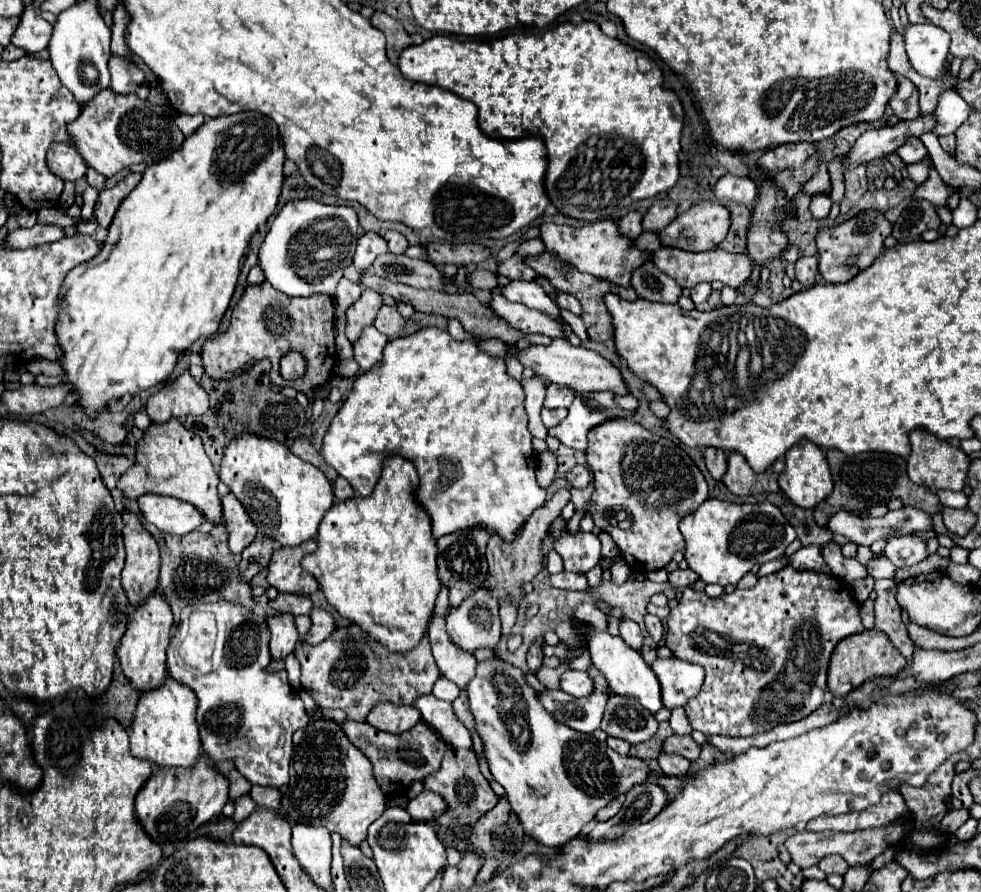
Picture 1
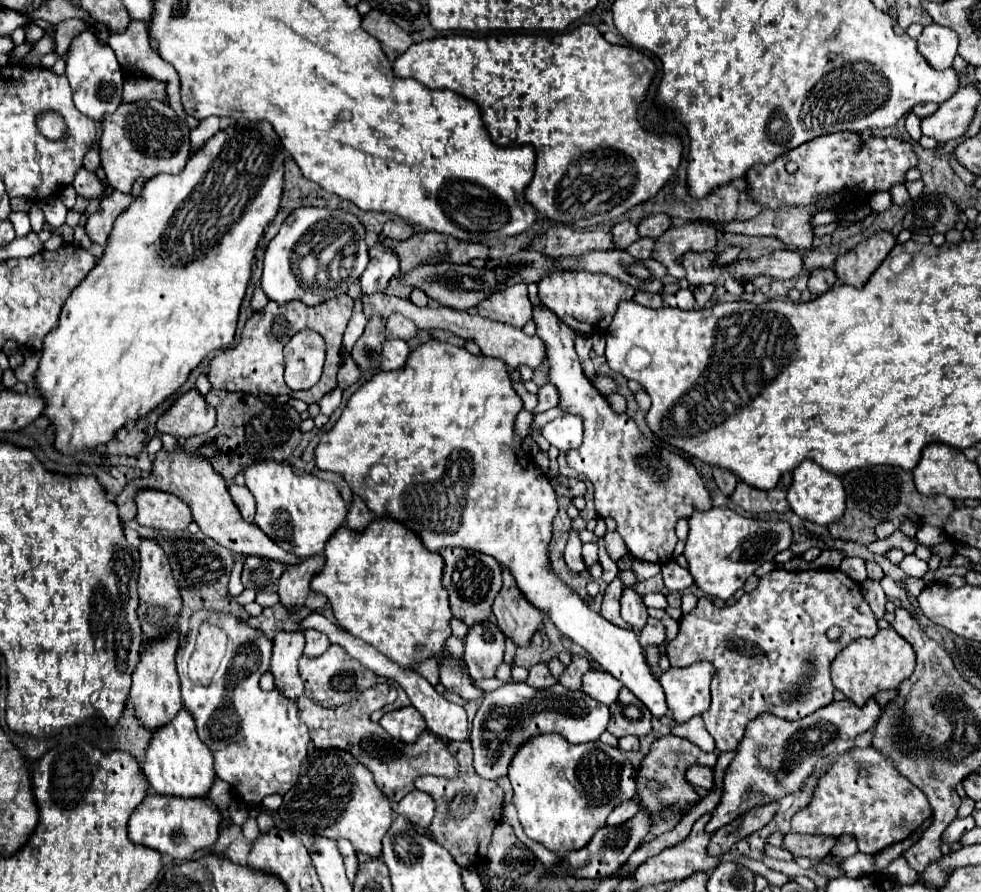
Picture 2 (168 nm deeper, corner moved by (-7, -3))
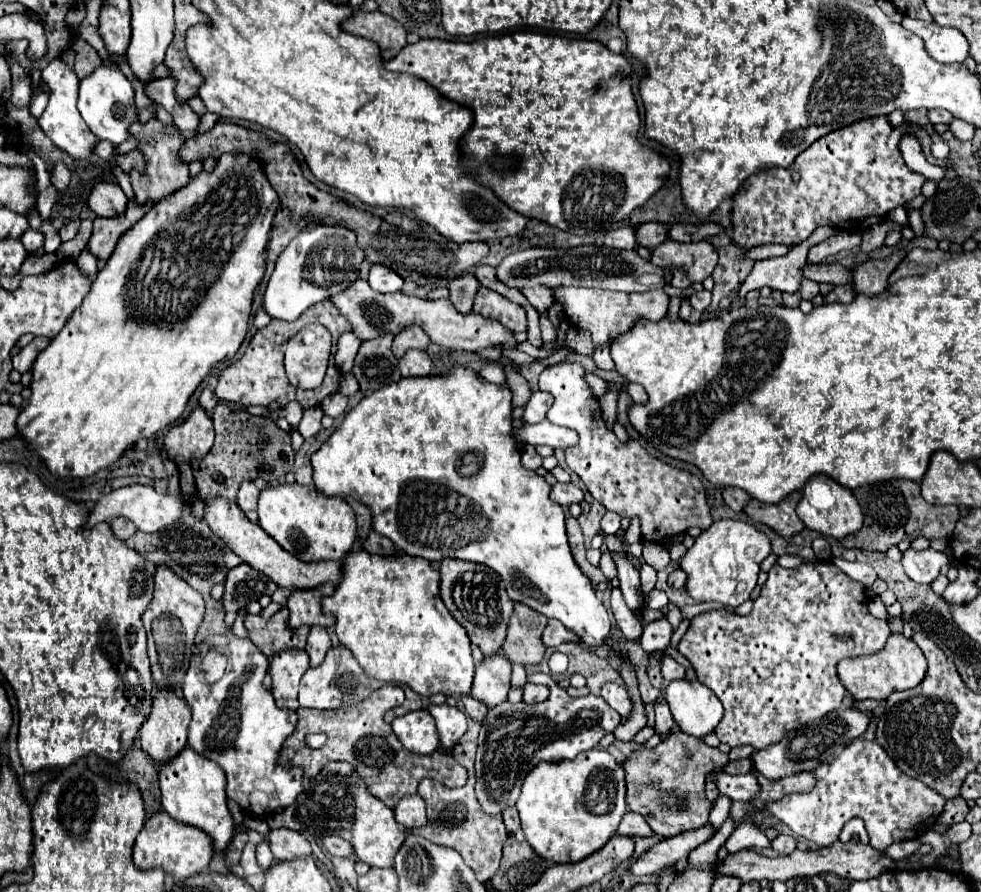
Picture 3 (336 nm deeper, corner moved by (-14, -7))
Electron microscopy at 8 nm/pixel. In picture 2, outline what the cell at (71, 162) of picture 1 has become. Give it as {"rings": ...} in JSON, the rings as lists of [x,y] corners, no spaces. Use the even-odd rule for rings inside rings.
{"rings":[[[84,167],[76,173],[76,179],[74,179],[74,189],[80,197],[86,197],[86,199],[98,199],[104,195],[104,185],[100,183],[100,179],[96,177],[96,173],[90,173],[86,171]]]}

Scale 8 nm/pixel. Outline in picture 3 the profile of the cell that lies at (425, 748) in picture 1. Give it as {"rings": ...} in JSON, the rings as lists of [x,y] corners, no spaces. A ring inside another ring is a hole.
{"rings":[[[385,685],[357,705],[329,709],[329,711],[299,707],[297,709],[299,725],[297,725],[295,733],[291,735],[291,739],[287,741],[287,745],[283,745],[281,761],[289,763],[289,765],[303,767],[307,777],[313,777],[313,773],[317,773],[317,769],[323,769],[323,763],[347,761],[365,779],[369,791],[391,809],[395,809],[395,805],[405,795],[417,793],[417,785],[425,777],[441,781],[447,787],[463,787],[467,783],[467,769],[461,767],[451,757],[449,751],[435,749],[435,753],[429,753],[427,757],[411,753],[411,751],[403,749],[403,745],[401,745],[401,741],[397,741],[391,725],[387,725],[383,721],[383,715],[389,709],[401,705],[403,701],[405,701],[405,693],[401,687]],[[307,733],[325,733],[327,735],[325,745],[319,749],[309,749],[305,745]]]}

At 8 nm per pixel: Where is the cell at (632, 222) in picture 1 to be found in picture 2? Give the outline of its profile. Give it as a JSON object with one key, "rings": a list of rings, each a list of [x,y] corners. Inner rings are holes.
{"rings":[[[622,221],[622,223],[616,223],[612,229],[612,243],[618,247],[618,249],[626,249],[628,245],[632,245],[636,239],[638,239],[638,231],[636,231],[636,225],[630,223],[630,221]]]}

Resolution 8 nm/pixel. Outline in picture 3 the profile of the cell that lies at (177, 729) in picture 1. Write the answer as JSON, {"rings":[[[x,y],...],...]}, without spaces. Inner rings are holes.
{"rings":[[[185,745],[177,757],[159,765],[159,789],[163,811],[167,811],[173,819],[203,829],[211,835],[217,851],[223,851],[229,845],[233,837],[233,819],[227,809],[225,773],[219,765]]]}

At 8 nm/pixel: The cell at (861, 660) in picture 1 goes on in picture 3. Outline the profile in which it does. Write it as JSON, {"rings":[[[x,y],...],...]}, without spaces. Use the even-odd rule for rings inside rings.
{"rings":[[[893,633],[881,651],[877,651],[873,655],[865,655],[865,657],[841,659],[837,665],[837,673],[839,673],[843,687],[857,701],[887,699],[895,691],[905,691],[905,689],[917,687],[923,681],[925,671],[927,671],[925,655],[921,653],[921,649],[911,639],[903,637],[901,633]]]}

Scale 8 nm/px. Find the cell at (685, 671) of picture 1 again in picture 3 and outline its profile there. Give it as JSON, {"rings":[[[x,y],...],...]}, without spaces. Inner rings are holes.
{"rings":[[[671,681],[665,689],[665,701],[671,707],[673,719],[679,729],[693,737],[713,733],[715,725],[723,717],[721,701],[707,685],[699,681]]]}

